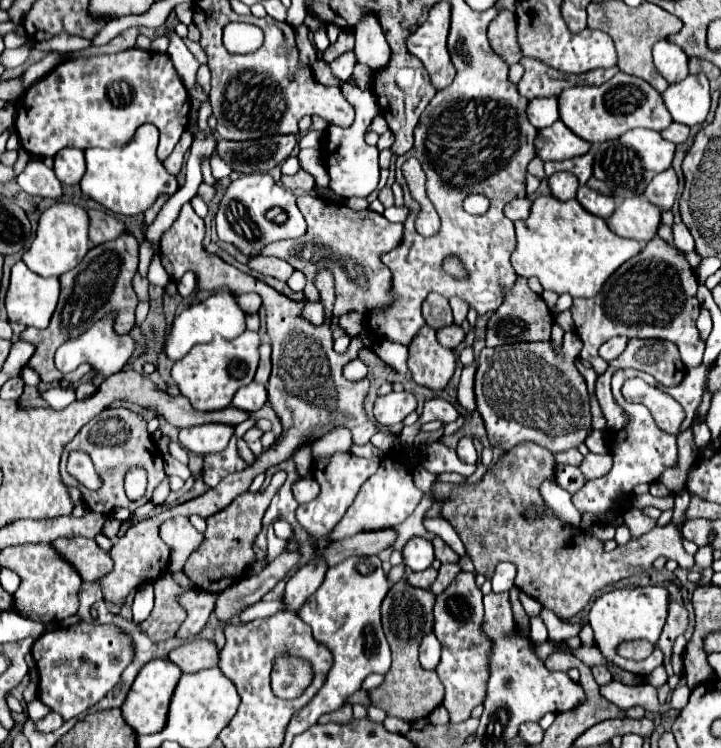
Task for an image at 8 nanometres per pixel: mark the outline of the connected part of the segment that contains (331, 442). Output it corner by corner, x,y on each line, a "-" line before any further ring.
336,428
334,432
328,432
324,440
312,446
312,462
316,462
318,458
334,456
336,452
350,452
350,446
352,446
350,432
346,432
346,428

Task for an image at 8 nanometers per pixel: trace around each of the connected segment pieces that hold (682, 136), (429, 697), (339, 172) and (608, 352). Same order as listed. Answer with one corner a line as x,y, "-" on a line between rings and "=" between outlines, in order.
670,124
666,130
662,130
660,134
662,134
662,138
664,140
668,140
668,142
674,142
674,144
682,144
682,142
686,142
686,138
688,138
688,132
690,132
690,128
688,126
684,126
684,124
=
404,580
394,584
382,602
382,626
392,650
392,668
384,676
384,682
368,692
368,698
388,716
396,716
406,722
428,718
430,712
438,708
444,700
444,688
436,672
424,670
418,662
420,640
426,632
432,632
434,624
432,608
434,608
434,594
430,590
410,588
410,584
406,584
=
348,82
342,84
340,90
342,90
342,96
354,106
356,118
354,118
354,124
350,128
338,128
334,124
330,124
326,128
326,138
324,138
324,146
322,146
322,160
324,160
324,166
326,166
328,176
330,176
330,188
338,196
342,196
342,198
362,196
362,198
366,198
368,194
372,194
376,190
378,180
380,180
378,148
368,146
364,142
364,132
366,132
368,124
372,122
374,116
380,114
378,100
376,100
372,90
360,90
=
614,336
614,338
610,338
606,344
602,344
600,356
602,356
606,362
610,362
610,360
618,358
618,356
624,352
626,344
628,344
628,336

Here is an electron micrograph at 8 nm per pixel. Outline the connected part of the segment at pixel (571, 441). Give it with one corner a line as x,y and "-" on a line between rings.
566,332
560,352
552,348
552,342
522,342
510,346
484,348
476,360
476,402
478,412
484,420
488,440
494,448
510,450
520,442
534,442
552,452
564,452
584,444
592,432
592,414
590,414
590,392
584,376
574,366
574,358
582,350
582,340
576,332

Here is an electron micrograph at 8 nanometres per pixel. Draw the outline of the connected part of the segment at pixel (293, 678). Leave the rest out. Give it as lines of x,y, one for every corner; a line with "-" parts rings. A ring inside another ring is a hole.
278,656
272,668
272,692
278,698
294,700
302,696
302,692
312,684
314,672
308,660
298,656

